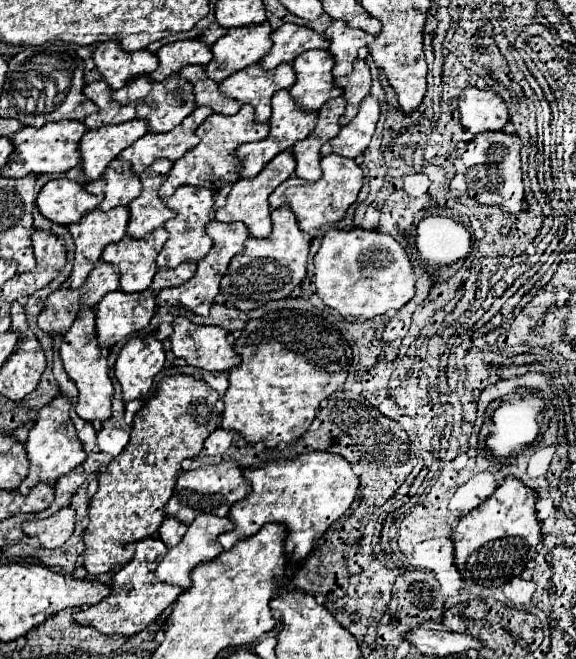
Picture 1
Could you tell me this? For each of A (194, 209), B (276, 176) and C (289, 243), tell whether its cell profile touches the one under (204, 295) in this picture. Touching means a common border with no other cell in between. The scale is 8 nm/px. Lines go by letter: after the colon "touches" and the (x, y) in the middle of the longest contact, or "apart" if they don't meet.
A: touches (210, 238)
B: touches (234, 221)
C: touches (229, 263)

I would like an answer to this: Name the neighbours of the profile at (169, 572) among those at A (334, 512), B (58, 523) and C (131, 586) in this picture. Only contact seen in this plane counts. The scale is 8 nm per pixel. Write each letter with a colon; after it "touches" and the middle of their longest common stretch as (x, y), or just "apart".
A: touches (225, 532)
B: apart
C: touches (163, 558)

